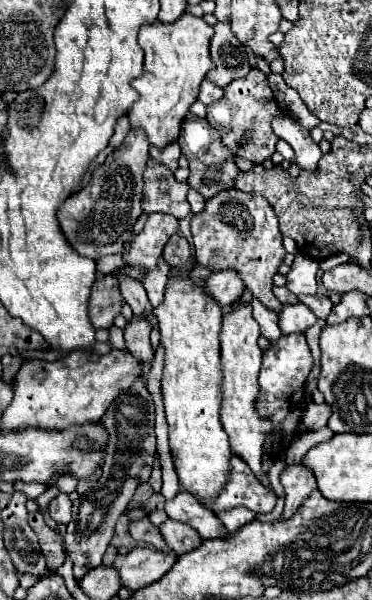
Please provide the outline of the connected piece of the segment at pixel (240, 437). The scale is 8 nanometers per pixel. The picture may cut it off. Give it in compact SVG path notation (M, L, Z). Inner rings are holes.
M239 305L235 311L223 315L221 327L221 367L223 367L223 381L221 381L221 423L225 433L229 435L231 449L239 455L255 473L255 477L269 485L269 475L263 471L263 453L267 437L273 431L273 423L269 417L261 419L257 411L257 397L259 397L259 369L263 351L257 345L259 339L259 325L251 317L251 305Z

